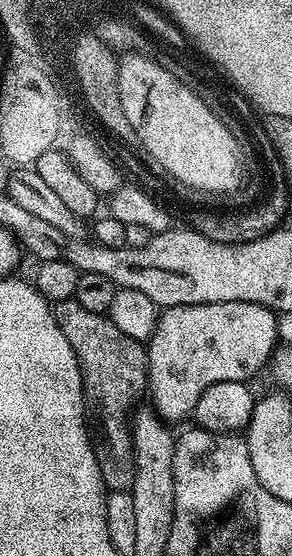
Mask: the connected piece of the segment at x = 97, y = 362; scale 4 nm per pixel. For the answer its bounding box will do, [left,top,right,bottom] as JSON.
[53,298,149,491]

